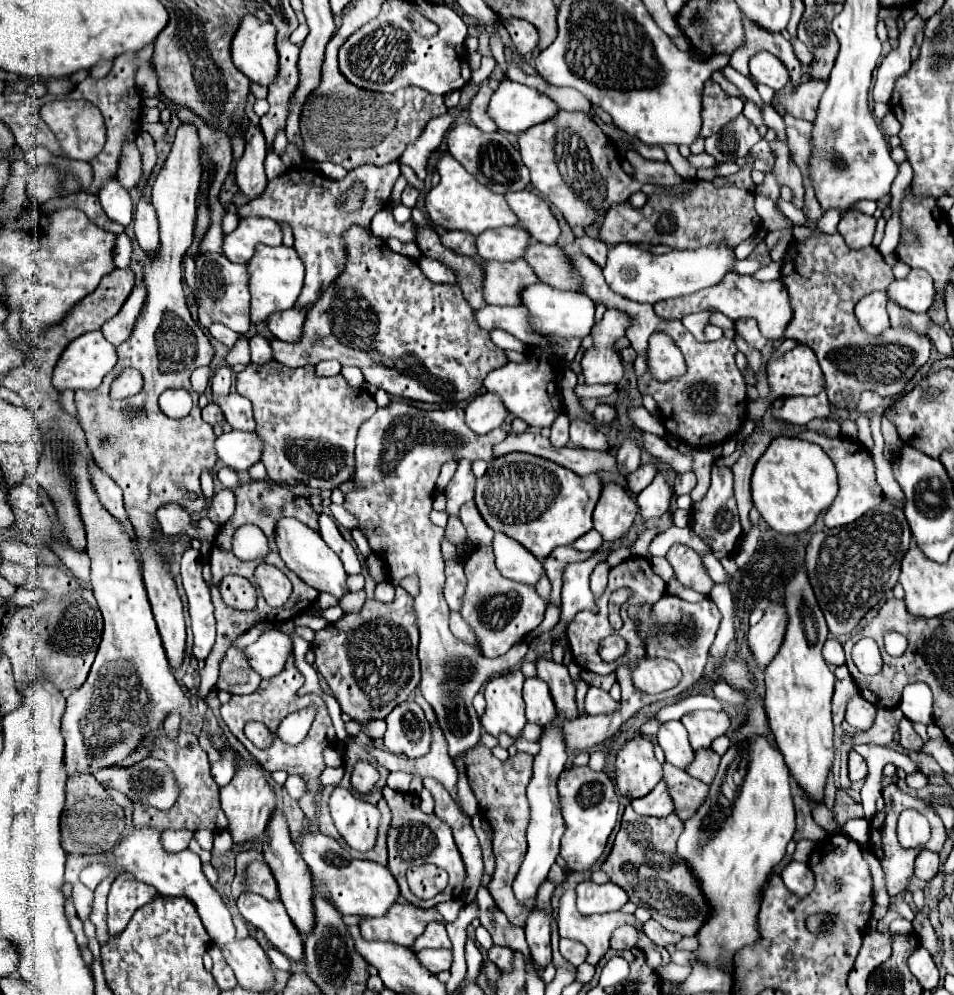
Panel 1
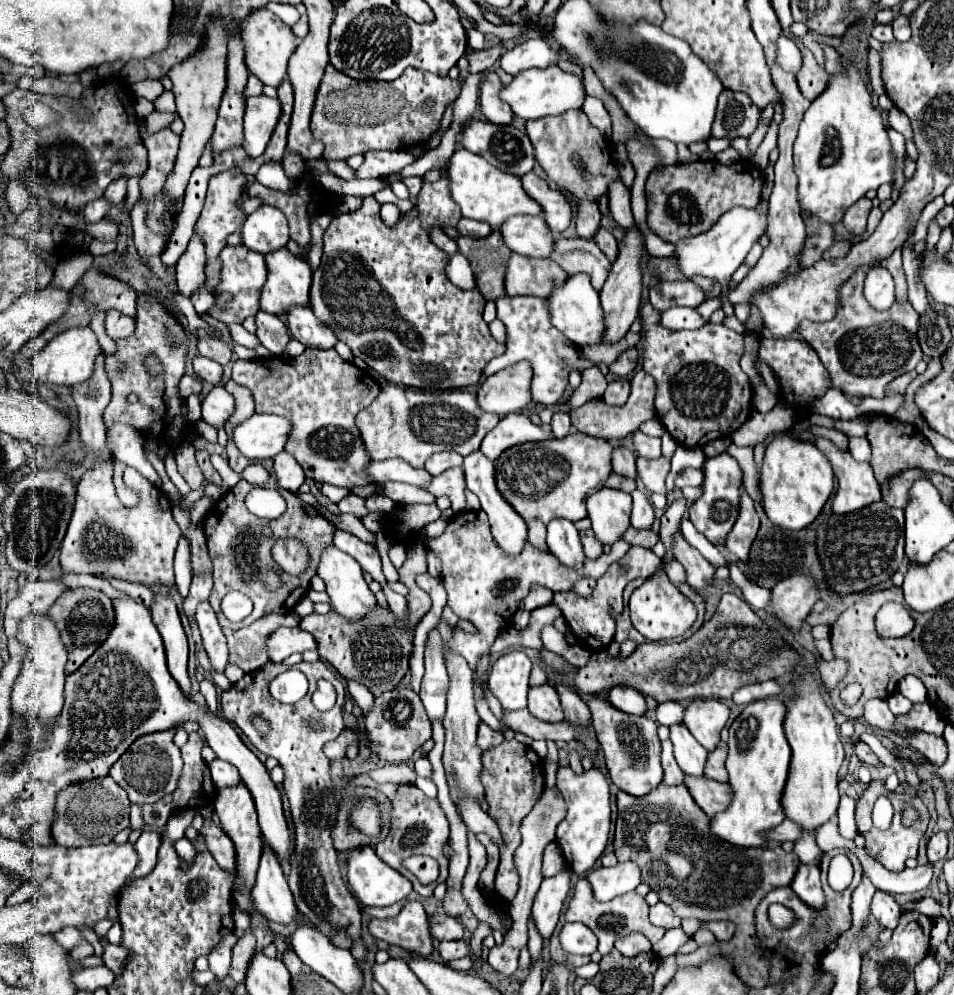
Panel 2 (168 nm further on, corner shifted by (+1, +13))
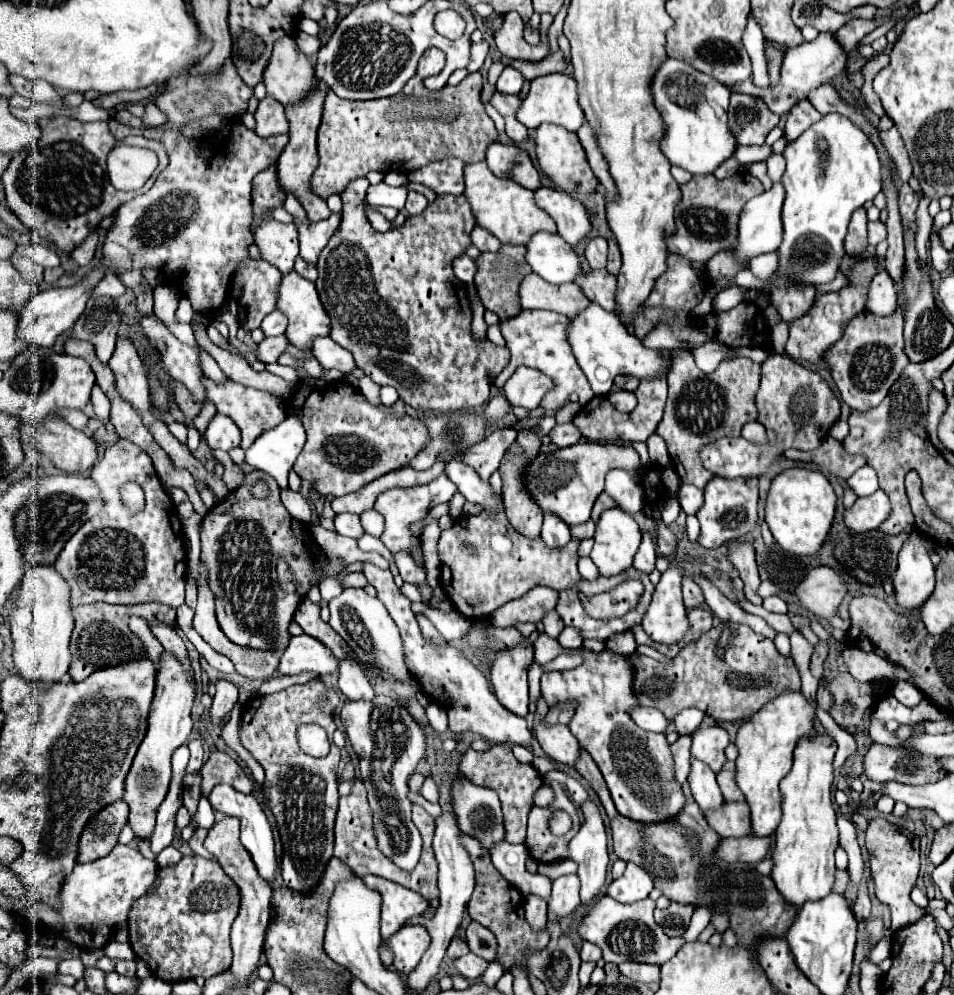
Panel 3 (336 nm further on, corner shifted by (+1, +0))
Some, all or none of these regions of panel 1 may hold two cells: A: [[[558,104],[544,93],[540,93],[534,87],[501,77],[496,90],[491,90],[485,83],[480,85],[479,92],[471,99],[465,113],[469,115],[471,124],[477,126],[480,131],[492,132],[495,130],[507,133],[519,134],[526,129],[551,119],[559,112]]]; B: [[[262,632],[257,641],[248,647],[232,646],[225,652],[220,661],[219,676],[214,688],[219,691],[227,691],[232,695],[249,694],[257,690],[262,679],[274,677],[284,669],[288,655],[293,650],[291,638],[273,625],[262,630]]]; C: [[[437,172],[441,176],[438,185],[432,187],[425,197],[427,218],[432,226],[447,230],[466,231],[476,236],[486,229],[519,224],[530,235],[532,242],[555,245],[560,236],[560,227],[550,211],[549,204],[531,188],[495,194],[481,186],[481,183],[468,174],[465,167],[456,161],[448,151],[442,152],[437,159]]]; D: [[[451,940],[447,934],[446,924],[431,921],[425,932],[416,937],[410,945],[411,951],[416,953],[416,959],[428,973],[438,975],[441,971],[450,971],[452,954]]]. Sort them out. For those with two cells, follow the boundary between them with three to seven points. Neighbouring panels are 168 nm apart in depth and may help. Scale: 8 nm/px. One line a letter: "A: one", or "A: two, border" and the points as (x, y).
A: two, border (494, 90), (490, 94), (486, 112), (494, 122), (496, 129)
B: two, border (242, 648), (243, 657), (248, 665), (262, 678)
C: two, border (504, 194), (504, 200), (518, 223)
D: two, border (449, 949), (426, 947), (419, 950), (416, 954)

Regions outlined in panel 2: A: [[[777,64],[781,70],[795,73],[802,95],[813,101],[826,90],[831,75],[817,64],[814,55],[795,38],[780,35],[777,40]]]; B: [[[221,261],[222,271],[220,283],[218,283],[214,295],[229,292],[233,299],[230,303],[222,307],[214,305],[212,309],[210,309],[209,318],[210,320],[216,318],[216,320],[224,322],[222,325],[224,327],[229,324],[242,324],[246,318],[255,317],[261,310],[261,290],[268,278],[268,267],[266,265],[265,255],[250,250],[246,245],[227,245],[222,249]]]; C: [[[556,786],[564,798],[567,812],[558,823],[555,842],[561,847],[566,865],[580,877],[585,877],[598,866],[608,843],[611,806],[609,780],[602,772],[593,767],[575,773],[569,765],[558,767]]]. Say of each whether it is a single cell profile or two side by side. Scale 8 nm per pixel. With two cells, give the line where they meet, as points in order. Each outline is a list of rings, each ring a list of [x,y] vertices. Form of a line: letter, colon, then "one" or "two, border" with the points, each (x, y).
A: two, border (795, 40), (803, 55), (802, 64), (797, 73)
B: one
C: one

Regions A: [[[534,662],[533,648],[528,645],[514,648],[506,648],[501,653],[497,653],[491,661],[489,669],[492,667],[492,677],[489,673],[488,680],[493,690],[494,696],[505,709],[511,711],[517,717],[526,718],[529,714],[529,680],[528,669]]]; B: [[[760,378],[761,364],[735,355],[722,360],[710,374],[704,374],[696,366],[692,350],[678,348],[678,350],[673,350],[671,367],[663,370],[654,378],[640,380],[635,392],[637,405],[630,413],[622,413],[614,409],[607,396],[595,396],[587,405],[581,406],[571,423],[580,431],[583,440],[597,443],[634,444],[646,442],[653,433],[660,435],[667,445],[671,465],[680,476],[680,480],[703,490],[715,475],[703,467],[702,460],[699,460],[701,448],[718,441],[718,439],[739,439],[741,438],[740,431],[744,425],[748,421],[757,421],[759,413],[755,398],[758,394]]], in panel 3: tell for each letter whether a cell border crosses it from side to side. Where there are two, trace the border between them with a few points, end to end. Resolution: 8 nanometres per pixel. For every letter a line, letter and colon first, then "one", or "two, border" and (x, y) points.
A: one
B: two, border (667, 369), (666, 400), (655, 432)

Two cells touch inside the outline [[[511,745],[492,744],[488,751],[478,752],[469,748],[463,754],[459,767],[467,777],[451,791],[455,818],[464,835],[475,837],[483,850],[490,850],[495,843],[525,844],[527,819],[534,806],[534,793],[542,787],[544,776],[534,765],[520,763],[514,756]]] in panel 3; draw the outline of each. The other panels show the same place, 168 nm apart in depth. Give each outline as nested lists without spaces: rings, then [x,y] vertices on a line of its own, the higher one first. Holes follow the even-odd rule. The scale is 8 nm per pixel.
[[[504,743],[492,744],[490,750],[483,752],[469,748],[463,754],[459,767],[467,780],[481,787],[490,788],[498,795],[505,830],[503,841],[525,844],[527,819],[534,806],[534,793],[542,787],[544,776],[534,768],[534,765],[520,763],[512,753],[511,745]]]
[[[461,780],[450,794],[455,818],[464,835],[475,837],[483,850],[490,850],[504,840],[503,813],[495,791]]]

